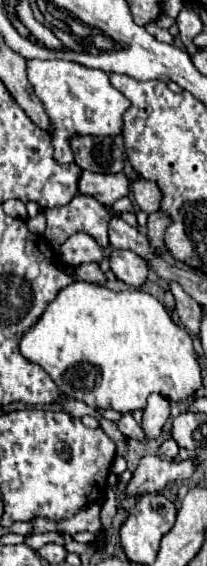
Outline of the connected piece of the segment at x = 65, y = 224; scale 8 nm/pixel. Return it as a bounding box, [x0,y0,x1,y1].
[42,194,112,248]

